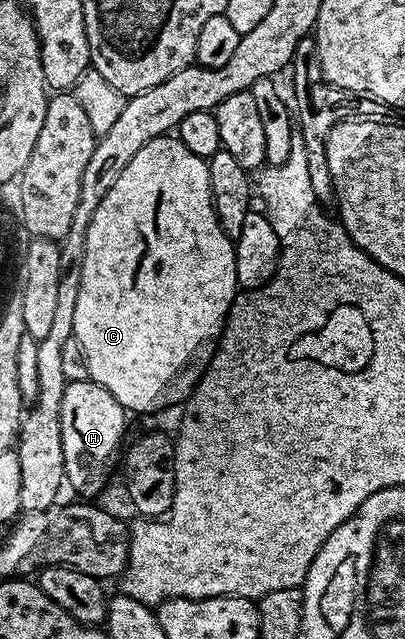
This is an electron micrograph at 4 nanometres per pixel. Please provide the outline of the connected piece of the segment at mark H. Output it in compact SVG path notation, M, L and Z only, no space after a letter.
M93 381L68 382L65 396L61 400L61 444L65 456L65 482L72 486L84 499L91 500L94 494L99 494L107 486L107 477L115 466L115 457L120 457L123 442L123 429L127 426L128 411L105 388L101 388Z

